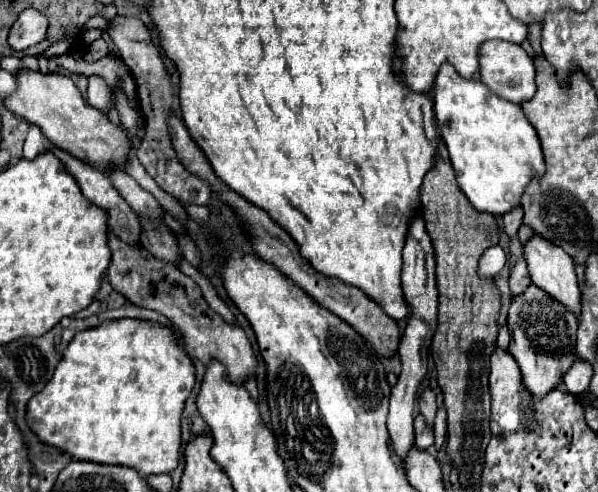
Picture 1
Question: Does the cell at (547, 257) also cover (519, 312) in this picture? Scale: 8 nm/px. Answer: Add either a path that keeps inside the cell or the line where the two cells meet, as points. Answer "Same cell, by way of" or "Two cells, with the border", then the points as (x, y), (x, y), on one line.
Two cells, with the border (532, 283), (547, 292), (551, 298), (566, 306), (566, 309), (572, 310), (578, 317)

